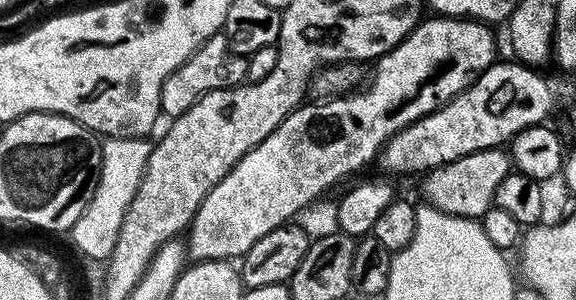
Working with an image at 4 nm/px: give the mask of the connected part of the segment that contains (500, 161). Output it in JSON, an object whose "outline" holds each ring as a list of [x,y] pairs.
{"outline":[[[506,148],[473,151],[469,155],[461,155],[461,159],[453,159],[422,174],[422,200],[449,215],[482,219],[485,211],[489,211],[495,203],[501,179],[512,172],[511,154]]]}

